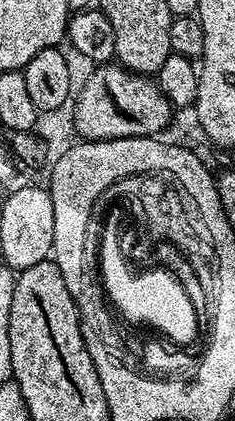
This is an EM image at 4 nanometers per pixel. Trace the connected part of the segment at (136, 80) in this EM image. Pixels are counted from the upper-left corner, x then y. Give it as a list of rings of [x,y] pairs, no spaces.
[[[116,62],[101,64],[91,70],[93,72],[89,74],[88,81],[81,88],[79,85],[74,96],[72,127],[81,141],[138,138],[139,136],[156,138],[161,135],[160,131],[171,122],[174,109],[155,79],[138,72],[129,72],[127,68]]]

